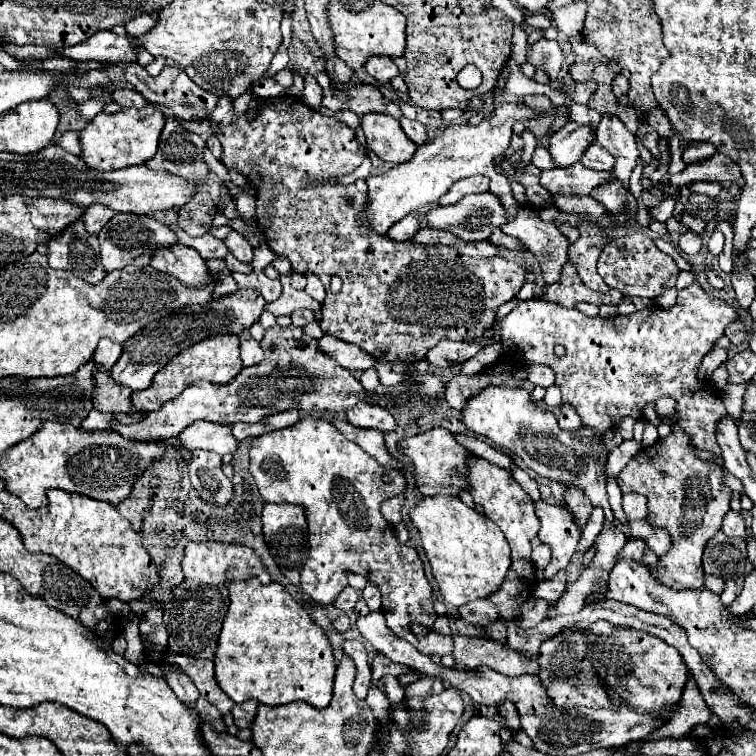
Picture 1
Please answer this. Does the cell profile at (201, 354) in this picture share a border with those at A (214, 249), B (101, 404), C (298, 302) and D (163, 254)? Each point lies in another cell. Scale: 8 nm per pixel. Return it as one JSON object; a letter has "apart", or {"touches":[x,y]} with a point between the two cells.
{"A":"apart","B":{"touches":[131,401]},"C":"apart","D":"apart"}

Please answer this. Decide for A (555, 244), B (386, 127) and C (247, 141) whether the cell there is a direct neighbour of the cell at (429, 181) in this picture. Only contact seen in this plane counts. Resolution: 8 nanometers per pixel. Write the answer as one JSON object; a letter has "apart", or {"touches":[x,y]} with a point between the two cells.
{"A":{"touches":[515,214]},"B":{"touches":[408,159]},"C":{"touches":[367,220]}}

